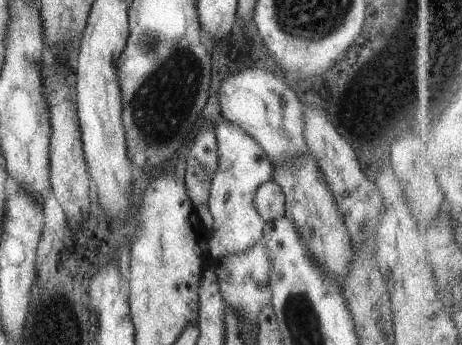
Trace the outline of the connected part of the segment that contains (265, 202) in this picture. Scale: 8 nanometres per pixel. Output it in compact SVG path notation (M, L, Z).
M273 179L261 183L253 195L256 213L264 223L283 216L284 202L282 190Z

